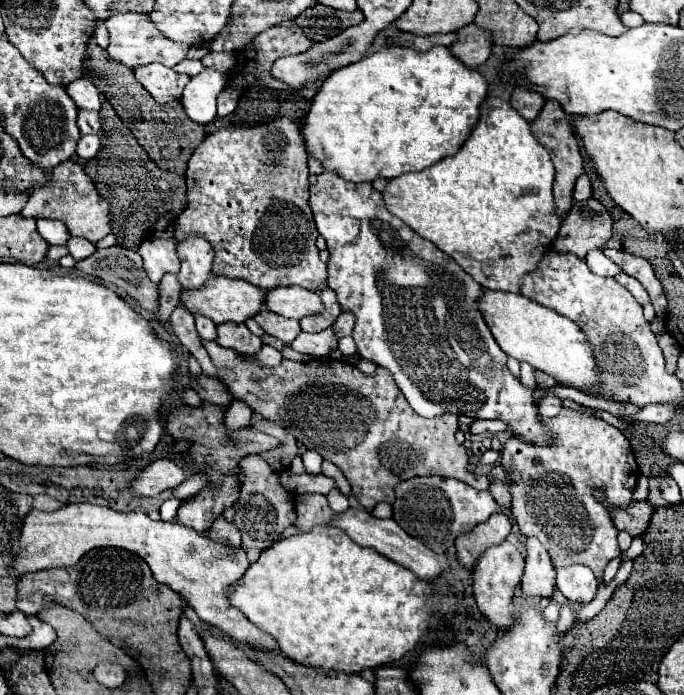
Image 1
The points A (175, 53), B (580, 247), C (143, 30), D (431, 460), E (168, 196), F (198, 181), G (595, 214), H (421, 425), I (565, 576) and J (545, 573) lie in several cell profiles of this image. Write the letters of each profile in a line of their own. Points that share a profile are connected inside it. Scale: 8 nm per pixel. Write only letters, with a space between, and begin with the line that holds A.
A C
B G
D H
E
F
I
J

